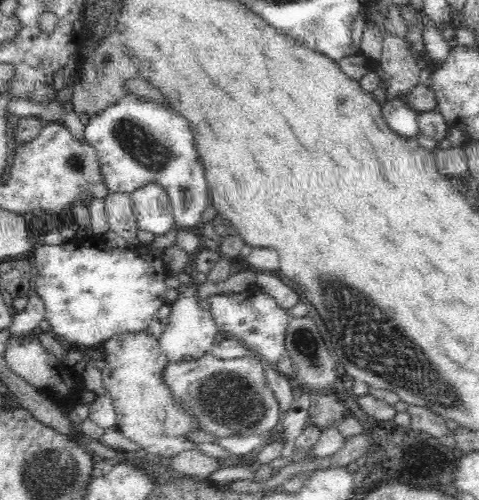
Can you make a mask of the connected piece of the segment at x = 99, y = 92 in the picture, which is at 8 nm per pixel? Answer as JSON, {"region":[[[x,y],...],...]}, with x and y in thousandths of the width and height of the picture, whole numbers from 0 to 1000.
{"region":[[[248,60],[223,66],[207,92],[171,124],[165,166],[152,172],[150,184],[152,220],[157,220],[161,232],[169,226],[184,226],[186,232],[194,232],[213,216],[244,206],[255,192],[271,188],[269,180],[261,176],[261,162],[278,158],[278,154],[290,156],[290,136],[265,106],[261,106],[261,112],[253,112],[257,78],[261,74]]]}

